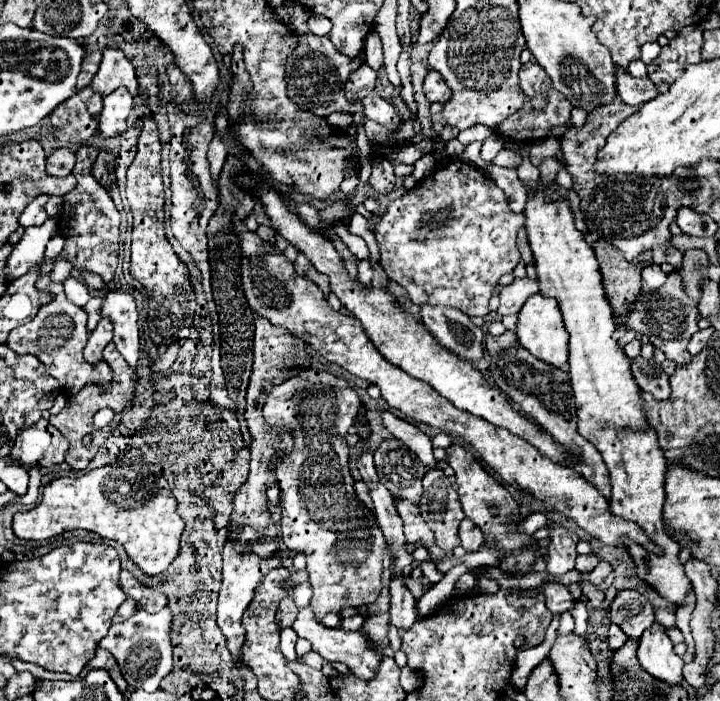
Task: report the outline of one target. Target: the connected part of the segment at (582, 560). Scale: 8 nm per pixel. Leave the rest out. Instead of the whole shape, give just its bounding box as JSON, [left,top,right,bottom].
[576,556,600,574]

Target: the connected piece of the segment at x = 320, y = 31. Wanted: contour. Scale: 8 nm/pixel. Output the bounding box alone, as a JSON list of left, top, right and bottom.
[308,14,332,36]

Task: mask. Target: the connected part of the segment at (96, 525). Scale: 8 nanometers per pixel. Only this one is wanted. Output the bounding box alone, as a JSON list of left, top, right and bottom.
[12,460,184,576]

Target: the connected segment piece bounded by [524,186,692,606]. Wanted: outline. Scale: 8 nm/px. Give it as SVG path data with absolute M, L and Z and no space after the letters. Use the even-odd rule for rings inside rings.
M542 186L528 198L526 202L526 230L528 230L528 240L530 248L534 254L536 262L536 272L538 272L538 282L540 282L540 294L554 298L558 302L558 308L564 316L564 326L570 334L570 380L572 380L572 390L574 390L574 402L576 402L576 414L578 414L578 432L590 440L598 452L602 454L608 470L610 470L610 482L612 482L612 500L610 508L614 516L620 516L624 520L636 522L646 536L658 548L662 554L652 554L646 552L640 544L626 542L626 550L632 556L636 564L636 574L640 580L644 580L650 588L654 588L664 600L668 600L674 606L684 606L686 594L692 590L692 582L684 574L684 564L680 562L680 544L674 542L666 532L664 532L664 522L662 522L662 500L664 500L664 474L666 474L666 458L662 448L658 446L658 434L654 428L648 424L648 416L644 412L644 400L640 398L640 388L634 382L634 376L630 372L630 360L624 354L624 350L618 346L618 336L616 332L616 320L610 308L610 302L606 300L604 288L602 288L602 274L598 272L598 260L594 256L592 246L582 238L582 232L576 230L574 226L574 216L570 212L570 206L566 200L560 202L546 202L544 200L544 190Z

